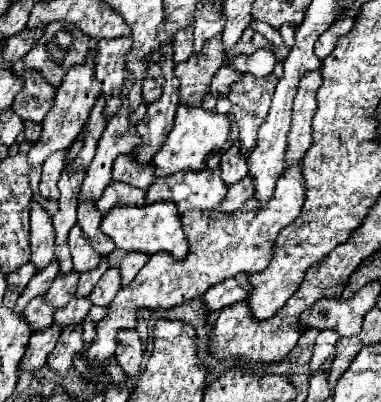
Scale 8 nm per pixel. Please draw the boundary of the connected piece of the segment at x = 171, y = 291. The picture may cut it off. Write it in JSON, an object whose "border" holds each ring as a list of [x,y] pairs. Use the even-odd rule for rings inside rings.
{"border":[[[296,164],[284,170],[284,174],[278,178],[274,196],[268,204],[260,206],[256,198],[250,198],[242,208],[230,214],[222,212],[220,208],[186,210],[182,214],[182,226],[186,228],[188,242],[190,246],[194,246],[194,250],[188,252],[184,260],[176,260],[174,256],[170,256],[170,252],[152,254],[142,272],[138,272],[136,280],[118,290],[118,296],[110,302],[108,316],[96,326],[94,342],[88,344],[86,358],[90,360],[90,364],[106,366],[112,360],[118,346],[118,330],[132,330],[136,326],[136,312],[140,308],[172,308],[176,304],[184,304],[186,300],[196,298],[198,294],[204,294],[210,286],[232,278],[238,272],[262,272],[262,268],[266,268],[272,260],[272,248],[280,230],[298,218],[304,200],[306,186],[302,176],[302,164]]]}

